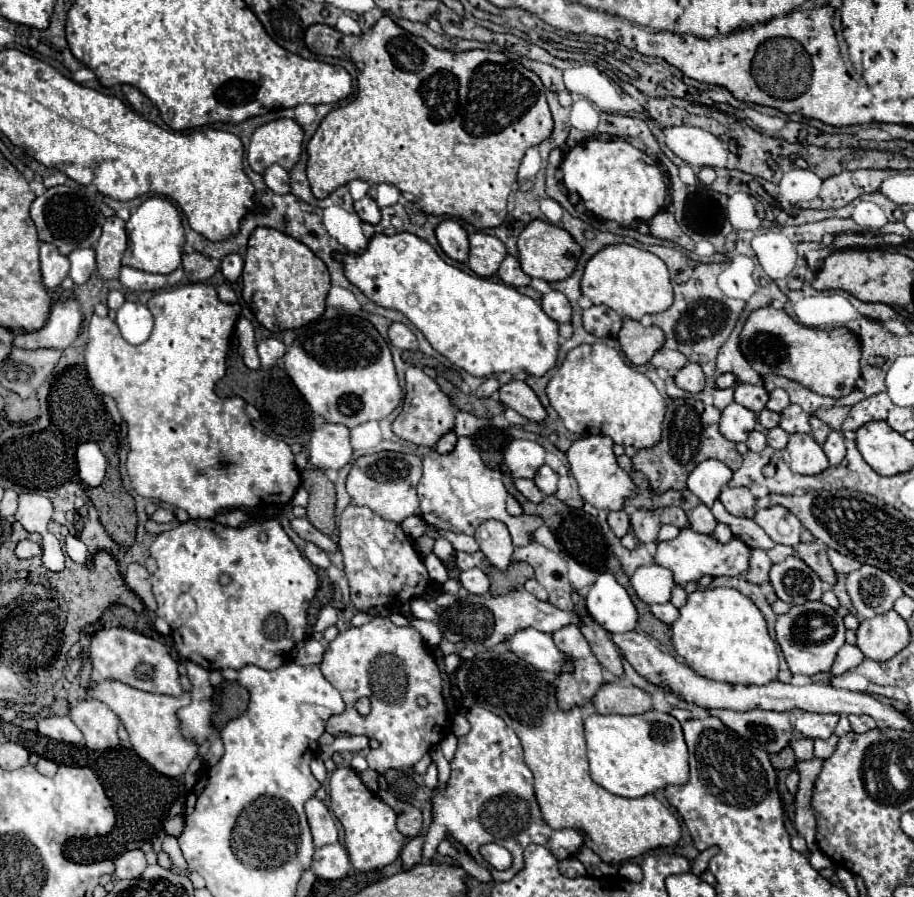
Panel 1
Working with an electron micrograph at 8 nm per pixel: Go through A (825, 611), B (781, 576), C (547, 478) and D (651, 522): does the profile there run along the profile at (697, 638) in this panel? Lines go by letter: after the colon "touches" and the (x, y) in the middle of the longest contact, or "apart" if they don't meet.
A: touches (777, 646)
B: apart
C: apart
D: apart

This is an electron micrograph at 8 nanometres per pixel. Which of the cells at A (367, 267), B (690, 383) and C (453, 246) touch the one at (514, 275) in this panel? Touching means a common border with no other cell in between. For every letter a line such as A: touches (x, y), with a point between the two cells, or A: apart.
A: touches (507, 283)
B: apart
C: apart

